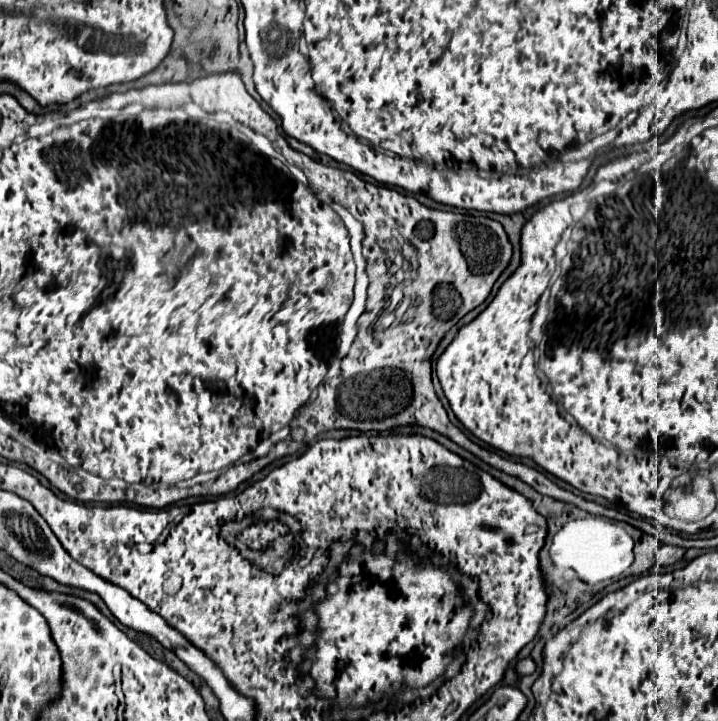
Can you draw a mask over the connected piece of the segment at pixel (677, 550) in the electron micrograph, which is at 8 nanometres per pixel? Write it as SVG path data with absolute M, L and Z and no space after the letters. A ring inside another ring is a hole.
M671 545L661 547L661 549L657 551L657 563L661 563L661 565L671 565L671 563L679 561L679 559L683 557L683 553L685 553L685 549L681 549L681 547L671 547Z

